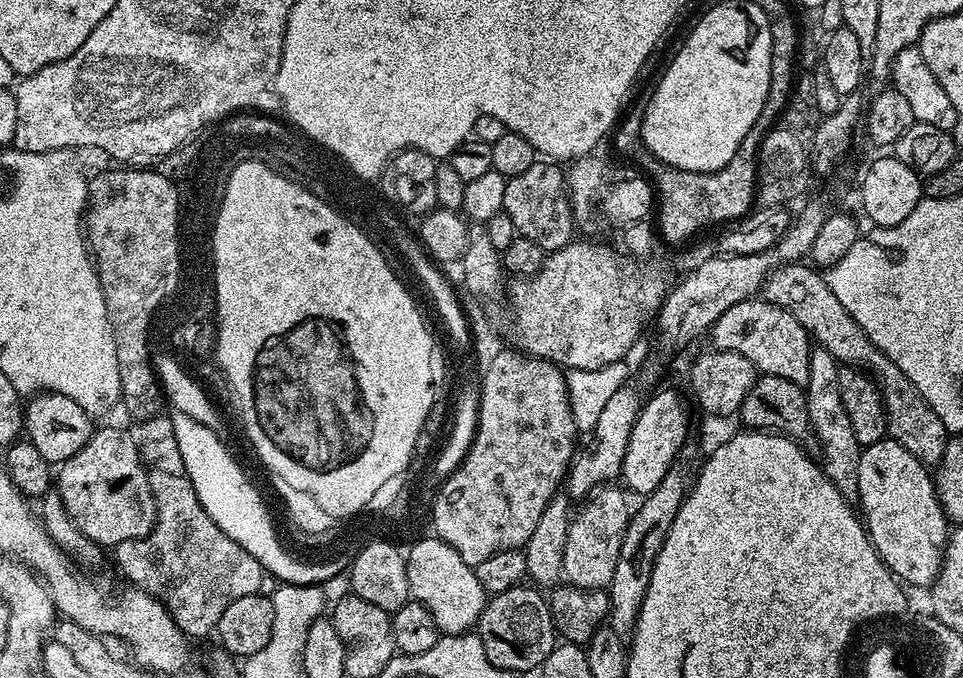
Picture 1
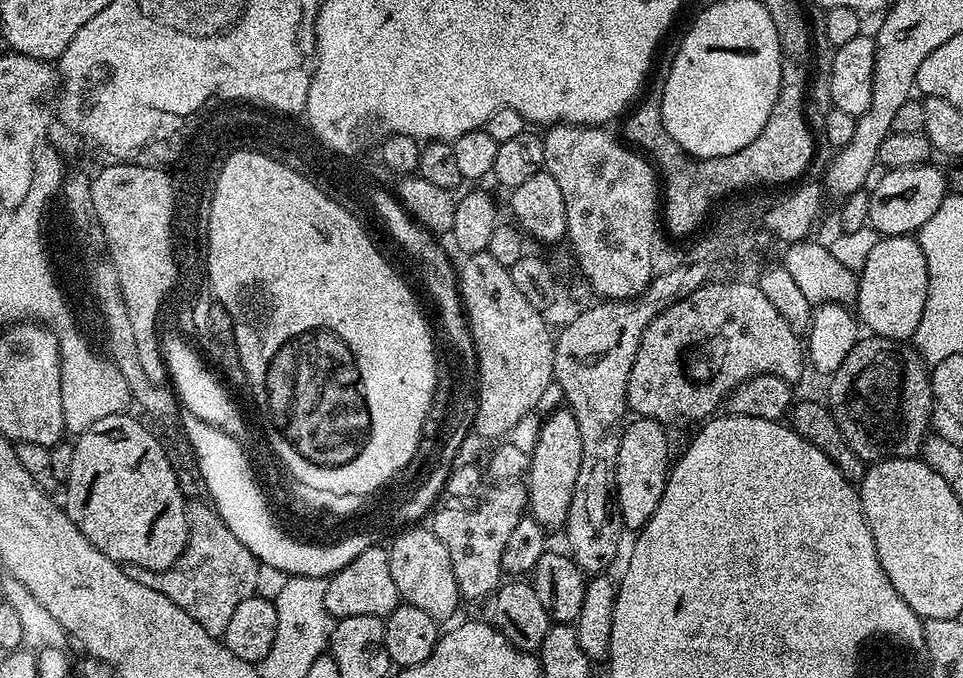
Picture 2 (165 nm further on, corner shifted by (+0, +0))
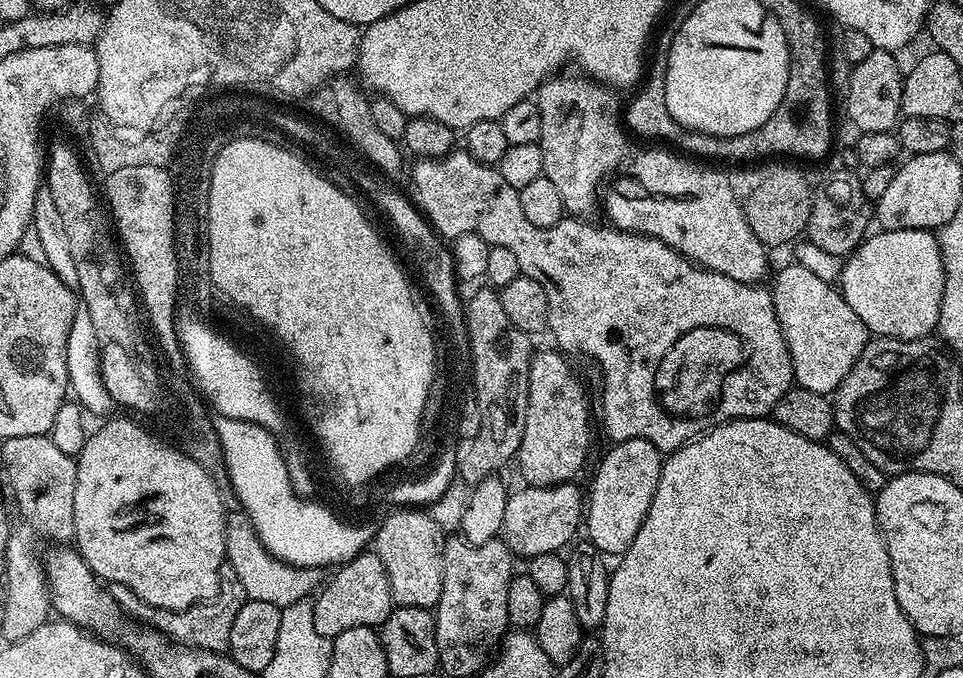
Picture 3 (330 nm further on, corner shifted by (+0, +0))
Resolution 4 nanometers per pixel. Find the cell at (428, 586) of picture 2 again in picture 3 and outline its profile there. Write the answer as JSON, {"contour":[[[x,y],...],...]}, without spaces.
{"contour":[[[396,510],[385,516],[374,535],[374,550],[386,566],[393,605],[435,609],[442,594],[446,532],[424,510]]]}

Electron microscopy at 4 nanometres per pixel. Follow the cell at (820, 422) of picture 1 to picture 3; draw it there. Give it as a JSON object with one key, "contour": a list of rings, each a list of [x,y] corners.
{"contour":[[[672,150],[664,151],[668,152],[638,153],[633,158],[632,165],[631,160],[627,165],[628,172],[621,171],[607,181],[602,192],[602,212],[604,208],[608,215],[607,223],[622,232],[653,236],[655,240],[670,245],[681,256],[688,257],[693,264],[706,268],[709,272],[717,272],[743,284],[760,284],[768,272],[769,249],[756,237],[754,230],[750,230],[745,205],[741,197],[740,200],[736,197],[736,188],[728,181],[727,174],[719,172],[716,169],[719,167],[693,162]]]}

